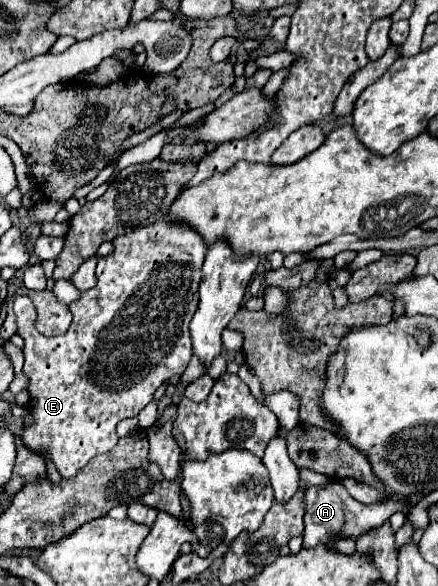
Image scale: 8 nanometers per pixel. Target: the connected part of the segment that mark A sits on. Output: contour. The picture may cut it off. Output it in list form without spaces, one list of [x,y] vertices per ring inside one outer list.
[[[333,481],[323,487],[307,487],[305,495],[305,533],[303,533],[303,549],[313,549],[317,545],[325,545],[335,549],[335,539],[359,539],[361,535],[369,533],[371,529],[383,525],[395,511],[407,513],[411,507],[405,507],[403,501],[381,501],[381,503],[359,503],[355,501],[347,489]]]

